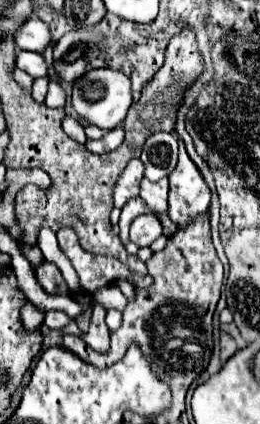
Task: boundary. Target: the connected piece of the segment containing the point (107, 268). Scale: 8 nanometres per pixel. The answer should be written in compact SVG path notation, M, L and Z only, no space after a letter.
M60 228L56 232L58 236L58 244L60 250L68 256L68 260L72 262L80 286L84 288L84 292L88 296L92 296L96 290L104 288L104 286L112 286L118 280L126 280L130 284L134 284L134 288L150 288L154 284L150 274L138 274L132 272L126 264L122 264L120 260L112 258L112 256L94 256L90 252L84 252L80 248L78 236L72 228Z

